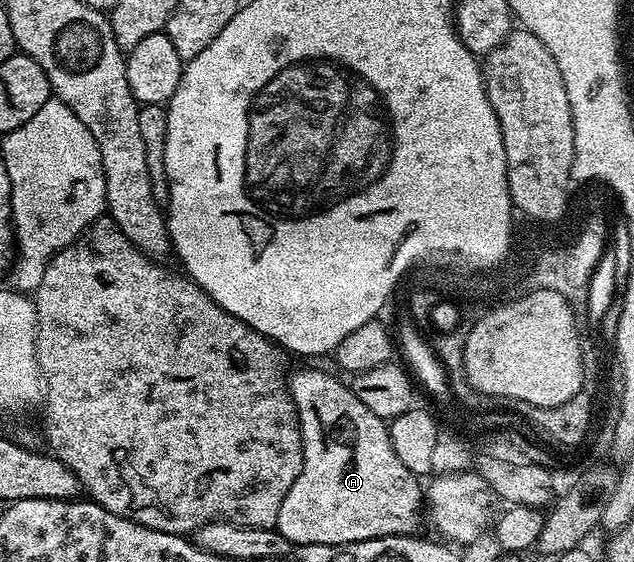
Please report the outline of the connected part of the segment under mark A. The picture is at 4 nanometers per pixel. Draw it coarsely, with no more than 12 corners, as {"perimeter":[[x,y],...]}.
{"perimeter":[[317,368],[287,387],[305,461],[275,530],[404,536],[423,488],[386,421]]}

